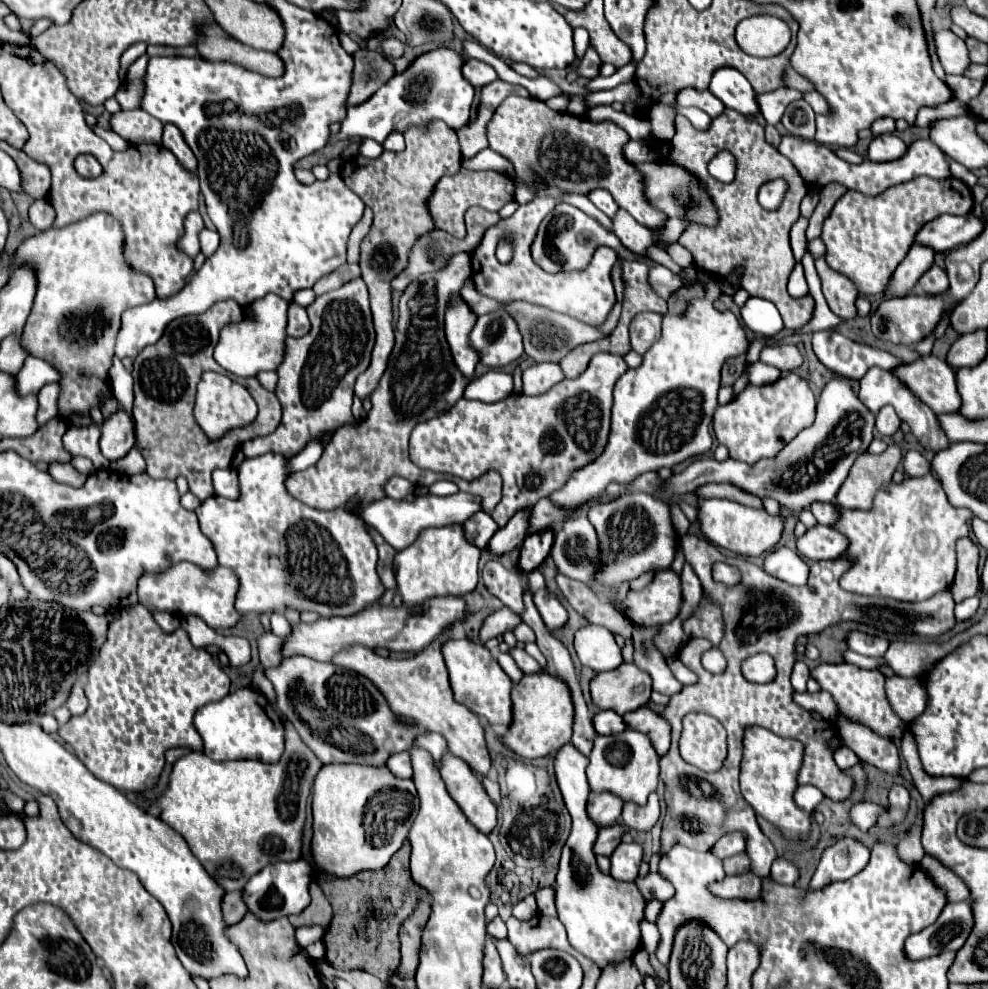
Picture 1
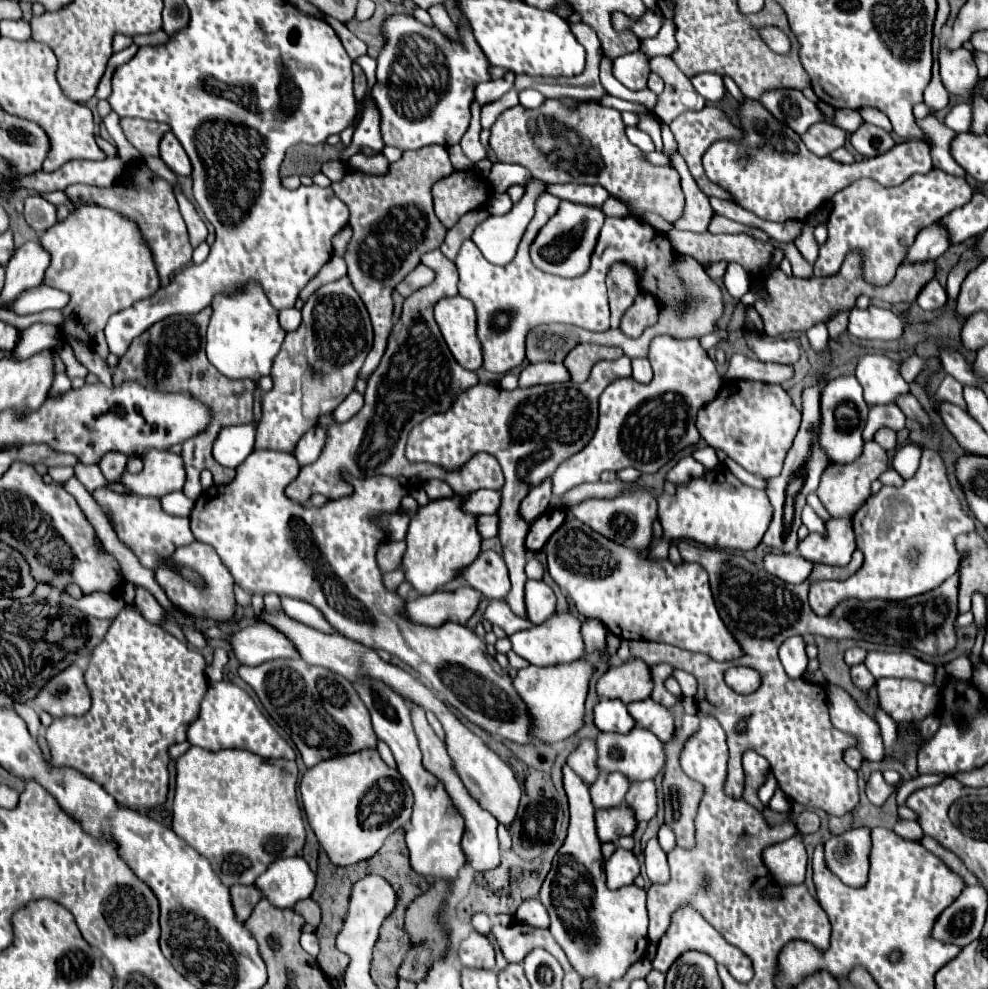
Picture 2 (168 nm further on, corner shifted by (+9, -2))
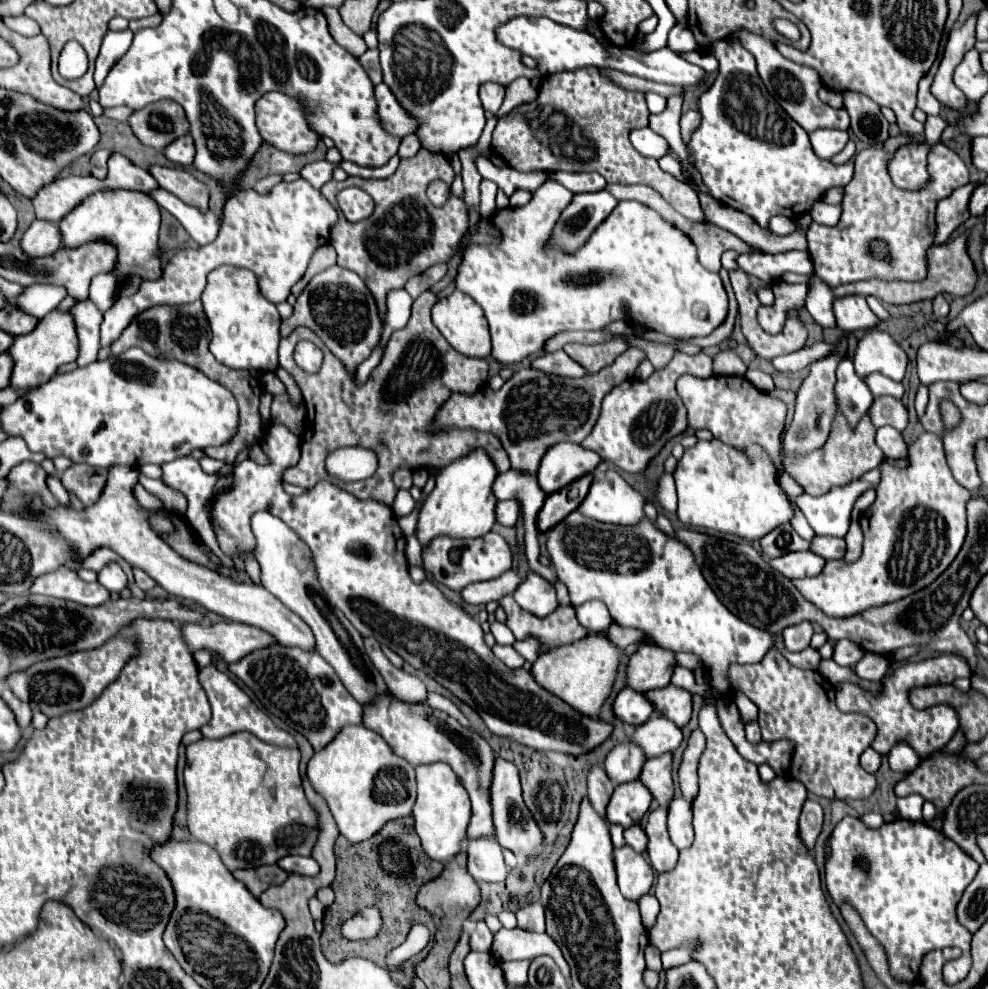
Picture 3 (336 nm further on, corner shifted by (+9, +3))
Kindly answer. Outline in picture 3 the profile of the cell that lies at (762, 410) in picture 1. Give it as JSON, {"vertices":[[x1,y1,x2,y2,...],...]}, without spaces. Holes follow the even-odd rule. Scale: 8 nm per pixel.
{"vertices":[[680,376,678,394,688,408,688,424,694,430,710,430,720,442,744,452,748,444,758,444,766,450,772,464,780,470,780,436,786,424,786,404,758,390,744,376,712,376,708,380,696,376]]}

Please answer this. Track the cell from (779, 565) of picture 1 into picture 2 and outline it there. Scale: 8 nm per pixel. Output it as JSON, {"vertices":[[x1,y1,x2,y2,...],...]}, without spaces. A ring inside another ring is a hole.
{"vertices":[[770,553,764,557,764,569,786,583,802,583,810,577,814,563,792,553]]}

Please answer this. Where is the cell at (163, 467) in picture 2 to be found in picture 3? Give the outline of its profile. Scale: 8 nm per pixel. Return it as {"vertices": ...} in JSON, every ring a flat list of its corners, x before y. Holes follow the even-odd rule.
{"vertices":[[190,456,176,458,166,462,162,468,162,482,170,488,180,490,188,498,188,522,198,532,198,536,224,560,226,556,220,552,210,518,206,514,206,502,214,496,214,486,218,482,218,474,206,474,198,460]]}

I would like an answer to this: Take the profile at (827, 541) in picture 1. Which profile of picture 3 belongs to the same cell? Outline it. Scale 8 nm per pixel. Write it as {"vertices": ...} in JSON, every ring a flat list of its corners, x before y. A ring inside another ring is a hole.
{"vertices":[[814,536,810,542,810,550,822,558,842,558,846,554,846,540,844,538,830,538,830,536]]}

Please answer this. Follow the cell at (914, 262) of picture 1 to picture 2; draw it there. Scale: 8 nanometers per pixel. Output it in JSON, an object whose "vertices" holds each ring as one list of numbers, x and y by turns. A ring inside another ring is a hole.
{"vertices":[[936,221,930,227,922,229,914,241,914,245,910,247,908,255,904,261,930,261,930,259,938,259,948,247,950,247,950,235,946,233,946,227]]}

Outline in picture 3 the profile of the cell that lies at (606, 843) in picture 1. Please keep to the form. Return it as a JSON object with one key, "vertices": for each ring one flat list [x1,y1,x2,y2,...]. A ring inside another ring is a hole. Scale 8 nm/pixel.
{"vertices":[[638,780,618,786,606,806,606,822,608,824,620,824,624,828,630,828,634,824,640,824,642,816,650,808,650,794]]}

